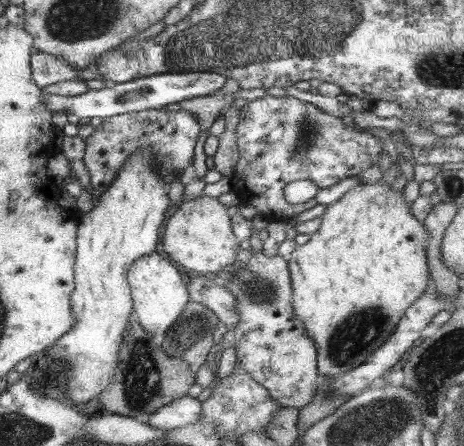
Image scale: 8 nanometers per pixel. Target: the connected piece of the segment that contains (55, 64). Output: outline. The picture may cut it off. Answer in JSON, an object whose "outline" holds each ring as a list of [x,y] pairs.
{"outline":[[[39,51],[30,56],[32,79],[43,88],[66,80],[79,80],[80,70],[72,67],[62,57]]]}

